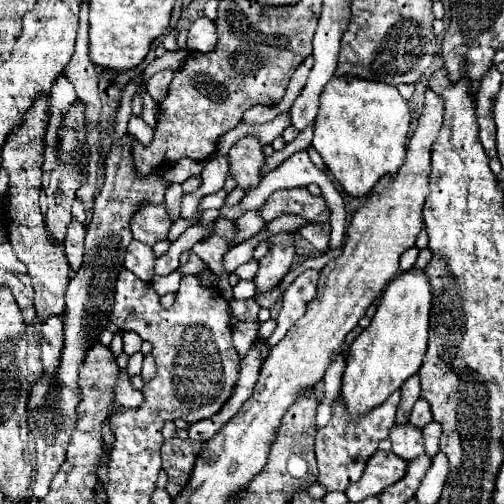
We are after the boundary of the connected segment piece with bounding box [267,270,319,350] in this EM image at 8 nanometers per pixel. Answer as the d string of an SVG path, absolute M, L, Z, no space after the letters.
M305 270L285 290L285 294L281 298L281 312L277 316L277 328L273 330L271 338L267 340L267 348L269 350L287 334L287 330L291 328L291 324L295 324L305 314L307 304L315 298L317 280L319 280L319 272L317 270Z

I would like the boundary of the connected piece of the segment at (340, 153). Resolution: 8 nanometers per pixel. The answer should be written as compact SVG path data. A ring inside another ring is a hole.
M335 76L321 94L313 146L345 194L361 198L369 194L385 174L393 176L395 170L401 168L409 126L411 110L397 88L361 78L347 82L343 76Z

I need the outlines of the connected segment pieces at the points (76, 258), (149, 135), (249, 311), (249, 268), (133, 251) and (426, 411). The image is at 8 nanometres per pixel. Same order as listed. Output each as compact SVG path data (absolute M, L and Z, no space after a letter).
M73 218L65 236L65 256L73 272L77 272L83 264L83 240L85 240L85 226Z
M131 116L129 120L129 132L143 144L151 144L153 140L153 128L149 128L139 116Z
M231 298L229 300L229 306L235 314L237 320L243 320L243 322L257 322L257 312L259 312L259 306L253 298L249 300L235 300Z
M251 260L251 262L247 262L245 266L239 266L239 268L235 270L235 274L237 274L239 278L243 278L243 280L251 280L251 278L257 274L257 268L259 268L259 262L257 262L257 260Z
M133 240L125 254L125 268L129 272L133 272L137 278L141 278L143 282L151 282L151 278L155 274L153 266L155 266L153 248L149 244Z
M419 398L411 410L411 416L409 416L409 424L417 426L417 428L423 428L425 424L433 422L433 414L431 414L431 408L427 404L427 400Z

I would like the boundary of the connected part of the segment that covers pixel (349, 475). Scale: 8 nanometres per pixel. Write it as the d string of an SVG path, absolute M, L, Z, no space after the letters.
M393 392L383 404L375 406L371 412L359 416L357 420L351 420L347 416L345 404L341 396L335 398L333 402L333 416L325 428L317 430L317 440L315 440L315 454L317 454L317 464L319 464L319 478L317 482L323 484L329 492L331 490L347 490L353 480L359 480L367 460L377 452L377 444L385 438L389 438L389 430L395 424L395 412L399 404L399 392Z

